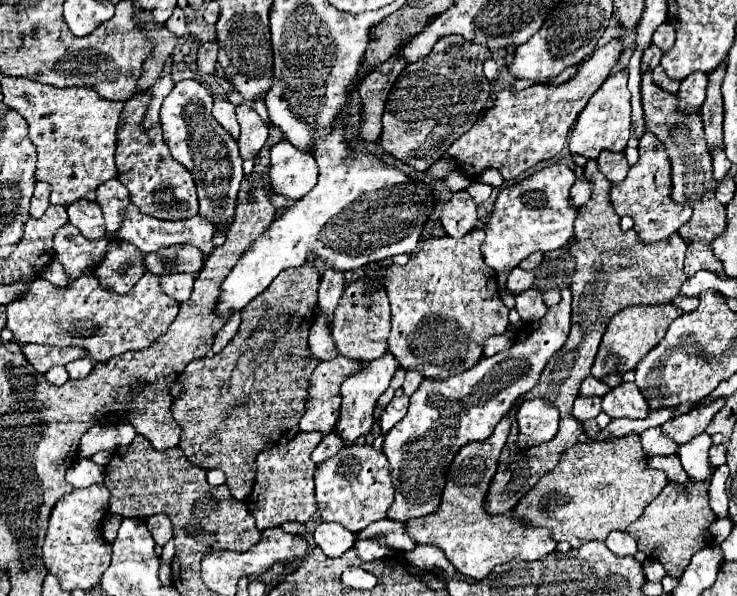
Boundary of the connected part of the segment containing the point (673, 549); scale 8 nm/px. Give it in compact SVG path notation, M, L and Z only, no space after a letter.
M689 480L687 490L667 484L661 494L643 510L639 520L627 526L627 532L637 540L639 550L649 558L659 560L669 576L681 576L691 560L691 556L707 546L711 546L709 526L715 520L713 510L709 508L709 480L693 482Z

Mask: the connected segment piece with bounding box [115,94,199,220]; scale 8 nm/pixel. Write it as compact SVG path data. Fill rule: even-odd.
M135 94L131 100L125 102L123 118L125 126L119 132L115 162L119 170L119 180L131 194L131 202L143 212L159 220L189 220L197 214L197 194L193 176L185 166L175 162L169 154L167 144L163 142L159 124L143 130L139 124L143 120L143 112L149 104L147 94Z

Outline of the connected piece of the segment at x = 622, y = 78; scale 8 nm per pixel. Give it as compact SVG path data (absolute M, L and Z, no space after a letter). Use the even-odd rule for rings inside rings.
M615 74L607 78L607 82L595 92L589 100L589 106L583 110L570 137L568 148L571 154L579 154L586 158L596 159L601 150L623 152L631 132L631 104L627 90L627 74Z

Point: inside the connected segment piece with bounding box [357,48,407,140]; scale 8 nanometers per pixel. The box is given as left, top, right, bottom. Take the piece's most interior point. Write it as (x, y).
(373, 89)

